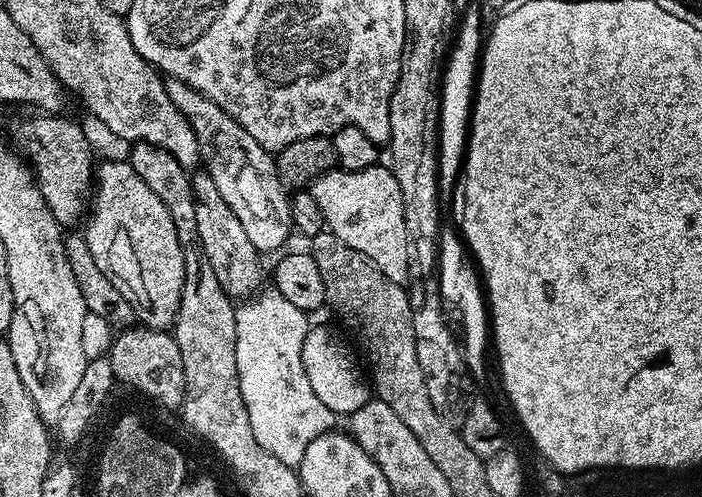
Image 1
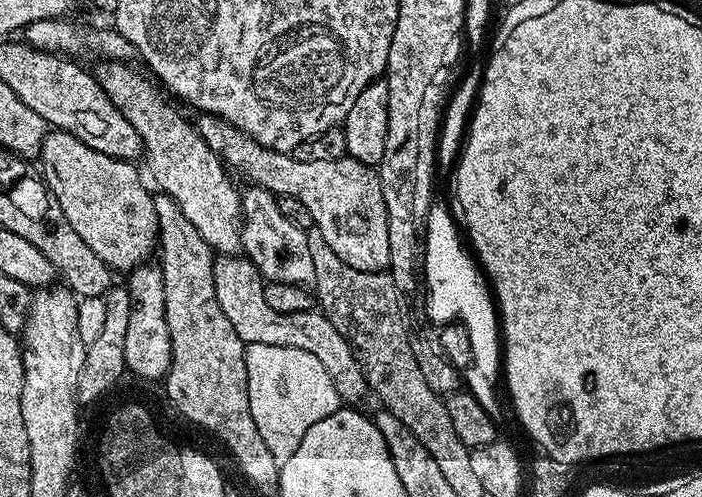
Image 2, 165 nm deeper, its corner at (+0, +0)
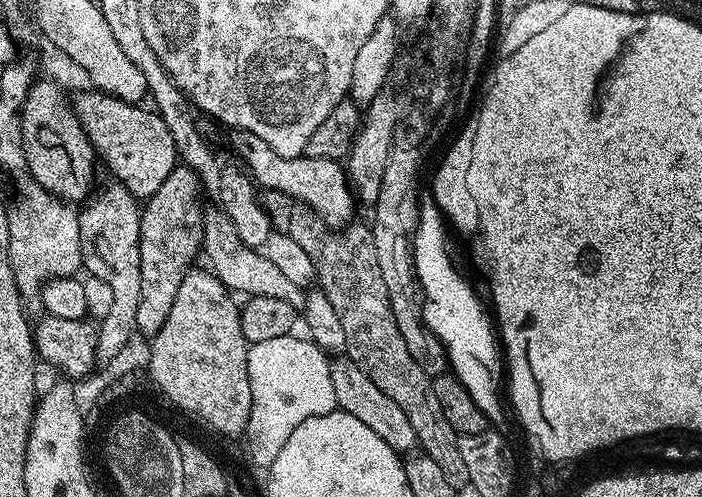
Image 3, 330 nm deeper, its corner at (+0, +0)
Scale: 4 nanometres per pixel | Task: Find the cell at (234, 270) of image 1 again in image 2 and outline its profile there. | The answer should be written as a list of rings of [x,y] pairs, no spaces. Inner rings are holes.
[[[220,254],[213,259],[214,294],[218,298],[218,306],[222,306],[222,314],[230,318],[230,326],[238,330],[238,338],[242,338],[245,346],[265,344],[266,346],[290,346],[298,350],[306,350],[306,354],[314,354],[318,362],[322,362],[326,374],[330,374],[330,382],[334,382],[334,390],[338,390],[341,401],[348,406],[360,406],[364,399],[369,399],[370,389],[362,374],[360,364],[348,340],[334,330],[334,322],[326,318],[319,310],[281,314],[278,310],[270,310],[266,306],[266,283],[259,270],[244,254]]]

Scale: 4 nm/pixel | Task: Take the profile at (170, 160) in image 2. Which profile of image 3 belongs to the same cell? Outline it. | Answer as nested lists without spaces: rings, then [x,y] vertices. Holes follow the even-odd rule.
[[[220,218],[213,224],[211,221],[205,227],[202,252],[205,257],[208,255],[209,262],[207,261],[207,263],[210,265],[211,271],[215,272],[216,277],[233,293],[244,292],[245,297],[282,298],[282,302],[290,302],[290,306],[294,306],[298,310],[305,307],[305,289],[290,282],[290,278],[285,278],[261,252],[242,242],[227,218]]]

